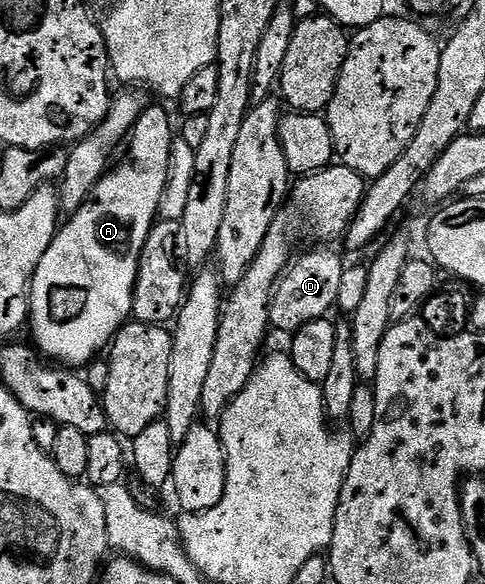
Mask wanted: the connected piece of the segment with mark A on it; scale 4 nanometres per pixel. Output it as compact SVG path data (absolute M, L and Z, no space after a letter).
M147 106L146 112L136 121L134 130L128 136L128 148L130 147L130 156L119 165L118 168L107 170L101 181L92 189L92 193L84 201L84 205L80 205L78 211L73 212L69 216L70 223L63 222L59 226L58 233L55 235L52 245L48 245L48 253L44 253L44 257L40 257L40 265L36 269L34 278L30 280L30 318L28 320L28 331L34 334L32 340L33 346L47 360L53 361L58 365L65 365L70 369L82 369L87 365L95 362L98 355L107 350L110 344L114 342L114 335L122 328L132 315L132 297L134 296L134 286L136 285L136 277L140 269L140 257L144 245L148 241L151 229L154 228L156 220L159 218L158 210L160 209L160 201L162 194L166 191L166 183L170 180L170 154L174 148L174 140L176 138L176 127L170 124L170 115L162 107Z

